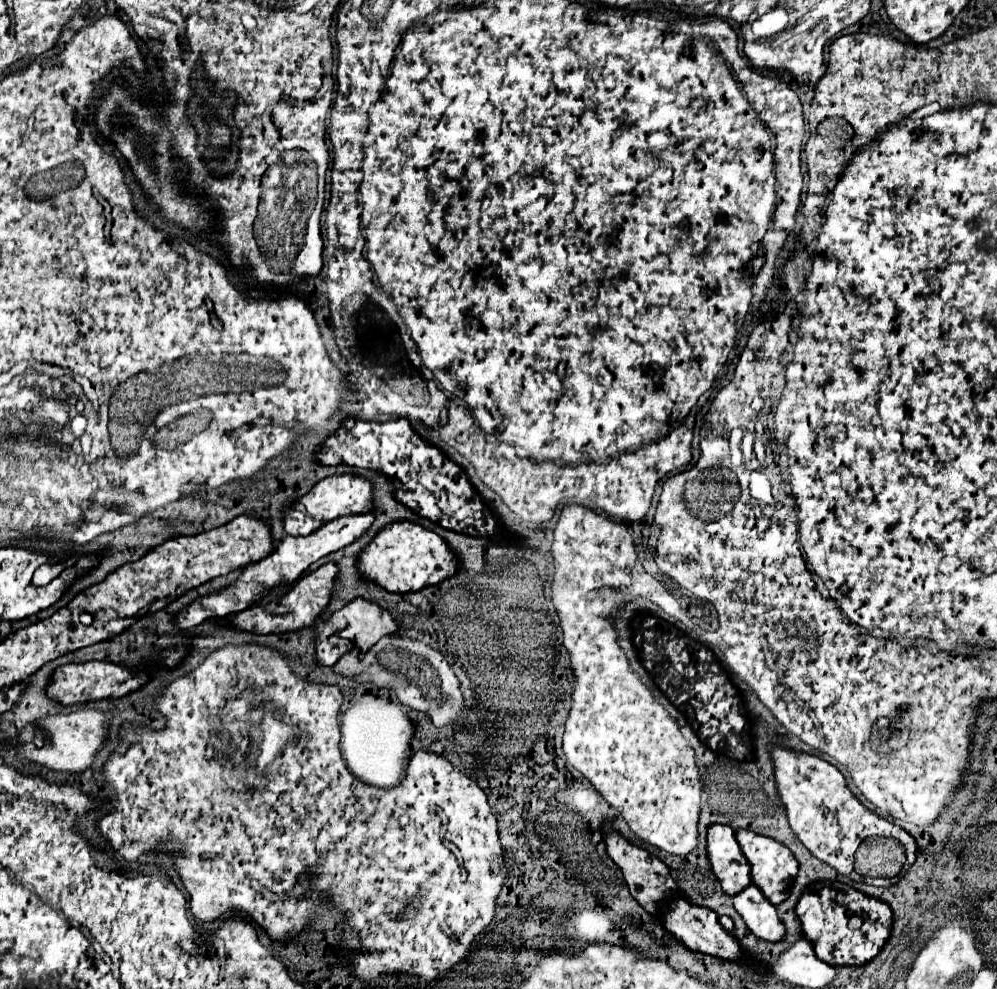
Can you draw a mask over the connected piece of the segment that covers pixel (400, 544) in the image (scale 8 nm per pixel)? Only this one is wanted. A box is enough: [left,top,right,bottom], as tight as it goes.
[361,522,461,592]

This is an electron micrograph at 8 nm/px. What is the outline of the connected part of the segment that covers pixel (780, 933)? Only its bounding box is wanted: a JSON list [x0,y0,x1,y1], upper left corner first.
[733,884,785,942]

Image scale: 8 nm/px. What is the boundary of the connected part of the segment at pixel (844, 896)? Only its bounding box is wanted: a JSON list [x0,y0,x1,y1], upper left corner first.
[795,882,893,966]

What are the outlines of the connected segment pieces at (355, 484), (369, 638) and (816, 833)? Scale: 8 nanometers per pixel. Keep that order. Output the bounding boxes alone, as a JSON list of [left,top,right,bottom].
[[285,474,373,536],[317,598,397,666],[769,746,913,886]]

